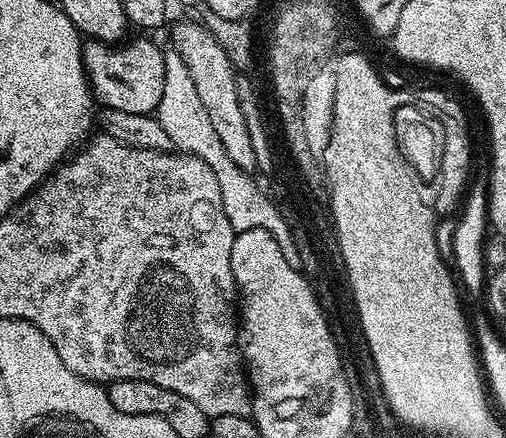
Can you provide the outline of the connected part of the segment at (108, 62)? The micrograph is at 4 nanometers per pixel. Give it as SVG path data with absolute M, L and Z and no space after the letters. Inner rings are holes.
M87 39L82 45L82 65L95 101L103 109L151 115L156 112L163 97L165 51L158 49L150 40L129 40L121 46L115 46Z

